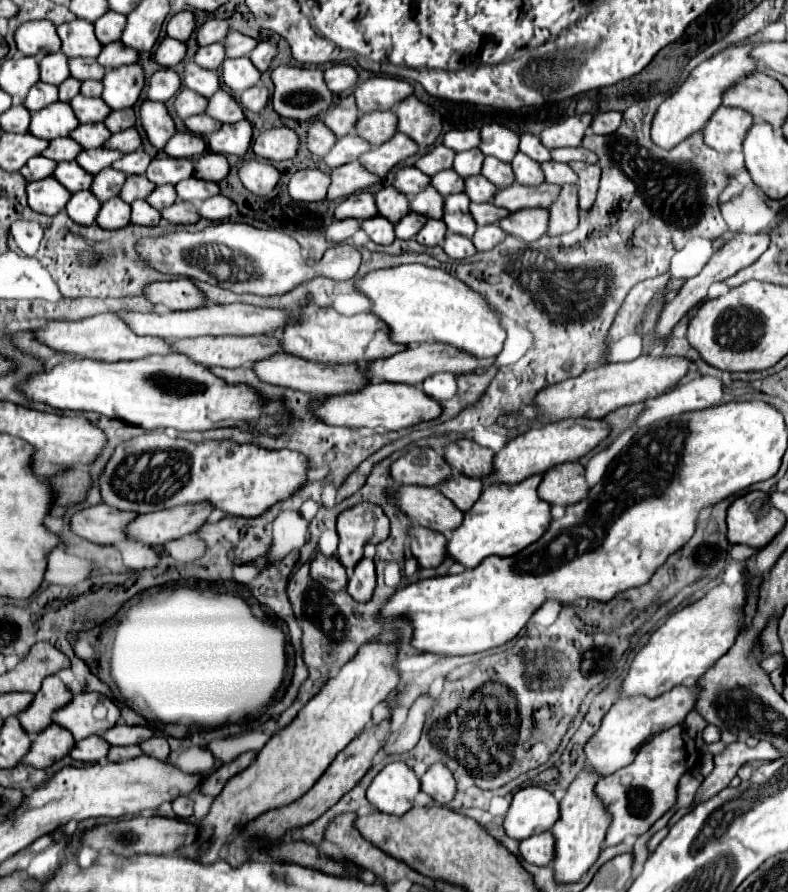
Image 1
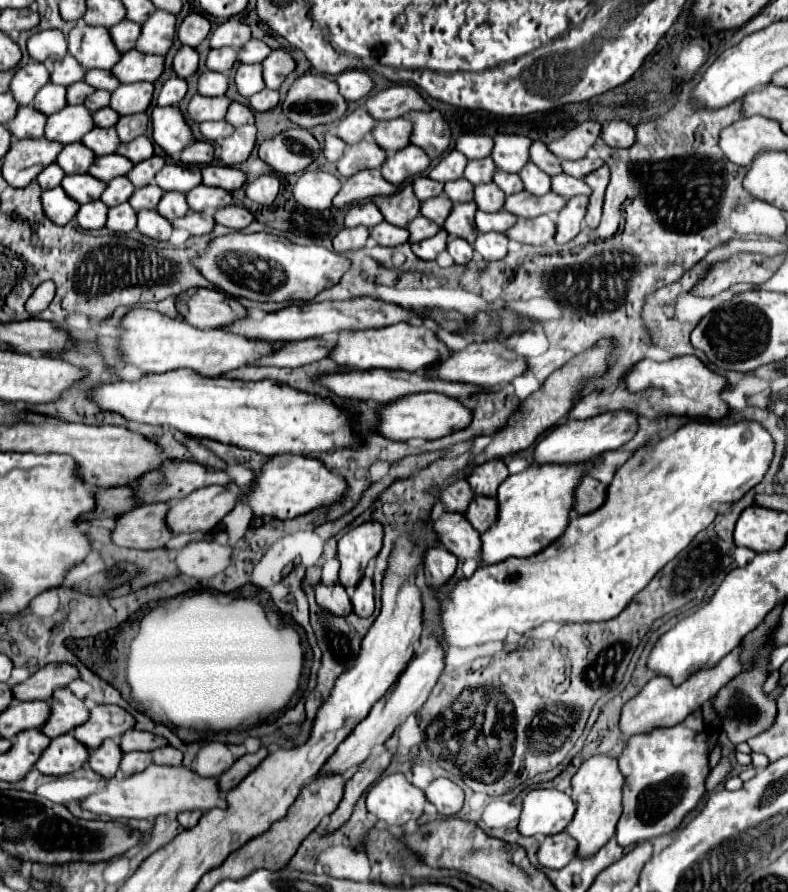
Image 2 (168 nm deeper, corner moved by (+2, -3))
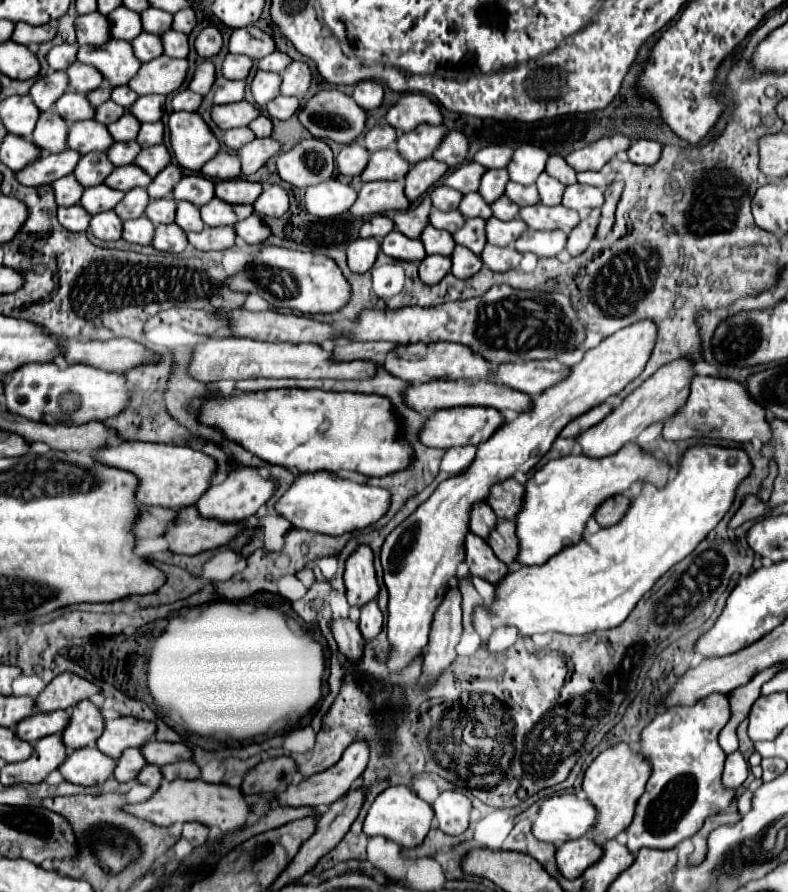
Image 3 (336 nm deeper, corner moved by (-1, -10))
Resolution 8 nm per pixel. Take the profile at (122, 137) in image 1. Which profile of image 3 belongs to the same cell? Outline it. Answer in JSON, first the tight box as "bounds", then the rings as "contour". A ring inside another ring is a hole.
{"bounds":[135,144,171,176],"contour":[[[163,144],[151,146],[151,148],[143,148],[141,154],[135,160],[135,164],[141,166],[149,176],[155,176],[155,172],[163,170],[169,162],[171,162],[171,154]]]}

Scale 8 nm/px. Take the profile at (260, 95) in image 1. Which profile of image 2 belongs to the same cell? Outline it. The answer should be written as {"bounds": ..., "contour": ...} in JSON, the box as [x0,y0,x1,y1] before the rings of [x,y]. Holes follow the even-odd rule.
{"bounds":[248,89,280,111],"contour":[[[262,89],[260,93],[252,95],[248,101],[250,101],[250,109],[252,109],[252,111],[268,111],[268,109],[272,109],[272,107],[278,105],[280,95],[278,95],[278,91]]]}

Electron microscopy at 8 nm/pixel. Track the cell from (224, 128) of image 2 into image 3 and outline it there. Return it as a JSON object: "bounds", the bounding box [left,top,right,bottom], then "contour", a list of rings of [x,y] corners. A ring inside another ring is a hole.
{"bounds":[223,128,255,150],"contour":[[[231,128],[223,132],[223,142],[231,150],[239,150],[243,144],[249,144],[255,138],[255,134],[249,128]]]}

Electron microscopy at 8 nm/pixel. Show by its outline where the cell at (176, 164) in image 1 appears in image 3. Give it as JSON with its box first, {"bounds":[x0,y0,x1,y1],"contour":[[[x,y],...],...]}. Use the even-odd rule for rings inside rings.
{"bounds":[173,174,215,206],"contour":[[[187,174],[173,190],[175,200],[187,200],[195,206],[203,206],[215,198],[215,182],[203,174]]]}

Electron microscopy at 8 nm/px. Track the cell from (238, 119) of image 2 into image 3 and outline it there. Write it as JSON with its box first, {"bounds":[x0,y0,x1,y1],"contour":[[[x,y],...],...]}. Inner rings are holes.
{"bounds":[249,116,273,138],"contour":[[[259,116],[259,118],[255,118],[255,120],[249,124],[249,128],[255,132],[257,138],[265,138],[265,136],[271,136],[271,132],[273,132],[273,122],[271,122],[271,118],[267,118],[267,116]]]}

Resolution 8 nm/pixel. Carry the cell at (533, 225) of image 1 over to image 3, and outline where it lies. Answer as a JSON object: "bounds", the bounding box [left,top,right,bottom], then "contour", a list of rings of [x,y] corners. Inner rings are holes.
{"bounds":[515,230,567,258],"contour":[[[527,230],[517,242],[515,248],[519,252],[533,252],[539,258],[557,256],[567,244],[567,232],[563,230],[551,230],[551,232],[539,232],[539,230]]]}

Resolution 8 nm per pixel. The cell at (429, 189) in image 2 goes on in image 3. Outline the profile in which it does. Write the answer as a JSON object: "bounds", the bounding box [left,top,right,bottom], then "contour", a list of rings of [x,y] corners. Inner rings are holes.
{"bounds":[431,186,463,212],"contour":[[[437,186],[437,188],[433,188],[433,192],[431,192],[431,202],[433,202],[433,206],[435,206],[437,210],[443,210],[443,212],[457,210],[461,198],[463,198],[461,192],[451,190],[451,188],[447,188],[447,186]]]}

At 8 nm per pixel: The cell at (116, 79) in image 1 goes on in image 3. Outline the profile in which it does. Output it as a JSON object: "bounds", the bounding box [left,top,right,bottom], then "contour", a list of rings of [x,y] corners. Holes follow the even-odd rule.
{"bounds":[131,96,165,122],"contour":[[[141,96],[133,106],[131,106],[131,114],[137,116],[141,122],[159,122],[163,118],[163,104],[165,104],[165,96]]]}

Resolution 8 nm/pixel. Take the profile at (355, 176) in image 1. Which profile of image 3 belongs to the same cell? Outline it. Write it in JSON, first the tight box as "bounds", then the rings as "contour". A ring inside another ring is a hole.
{"bounds":[351,180,411,216],"contour":[[[403,180],[397,182],[365,182],[357,202],[351,206],[353,216],[375,216],[389,210],[409,208],[411,202],[403,192]]]}

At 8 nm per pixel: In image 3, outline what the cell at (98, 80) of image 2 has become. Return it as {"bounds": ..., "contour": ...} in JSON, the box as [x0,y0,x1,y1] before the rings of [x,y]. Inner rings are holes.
{"bounds":[111,86,139,108],"contour":[[[129,86],[113,88],[113,94],[111,94],[111,100],[117,102],[119,106],[123,106],[123,108],[129,108],[137,98],[139,98],[139,94],[135,94]]]}

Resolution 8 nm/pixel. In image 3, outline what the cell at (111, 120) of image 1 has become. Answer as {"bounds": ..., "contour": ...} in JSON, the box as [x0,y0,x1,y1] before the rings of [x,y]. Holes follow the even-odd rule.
{"bounds":[137,122,165,148],"contour":[[[163,122],[143,124],[139,130],[139,136],[137,136],[137,142],[141,144],[141,148],[147,148],[147,146],[161,144],[163,136],[165,136],[165,124]]]}

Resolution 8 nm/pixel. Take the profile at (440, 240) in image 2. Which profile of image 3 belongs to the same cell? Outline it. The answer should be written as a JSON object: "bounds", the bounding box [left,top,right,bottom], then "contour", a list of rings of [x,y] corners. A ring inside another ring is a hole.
{"bounds":[419,256,451,284],"contour":[[[427,256],[421,264],[419,264],[419,278],[425,284],[439,284],[439,280],[443,280],[443,276],[447,276],[447,272],[451,270],[451,258],[447,256]]]}

